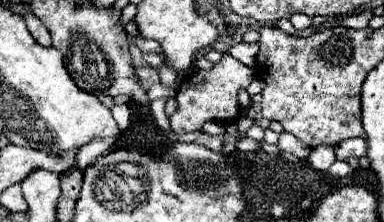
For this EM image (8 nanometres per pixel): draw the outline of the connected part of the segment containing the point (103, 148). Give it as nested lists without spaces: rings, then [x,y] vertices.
[[[104,139],[104,143],[88,143],[76,153],[76,162],[72,168],[69,168],[64,174],[68,174],[74,169],[84,170],[86,167],[94,164],[100,155],[104,155],[116,139]]]

